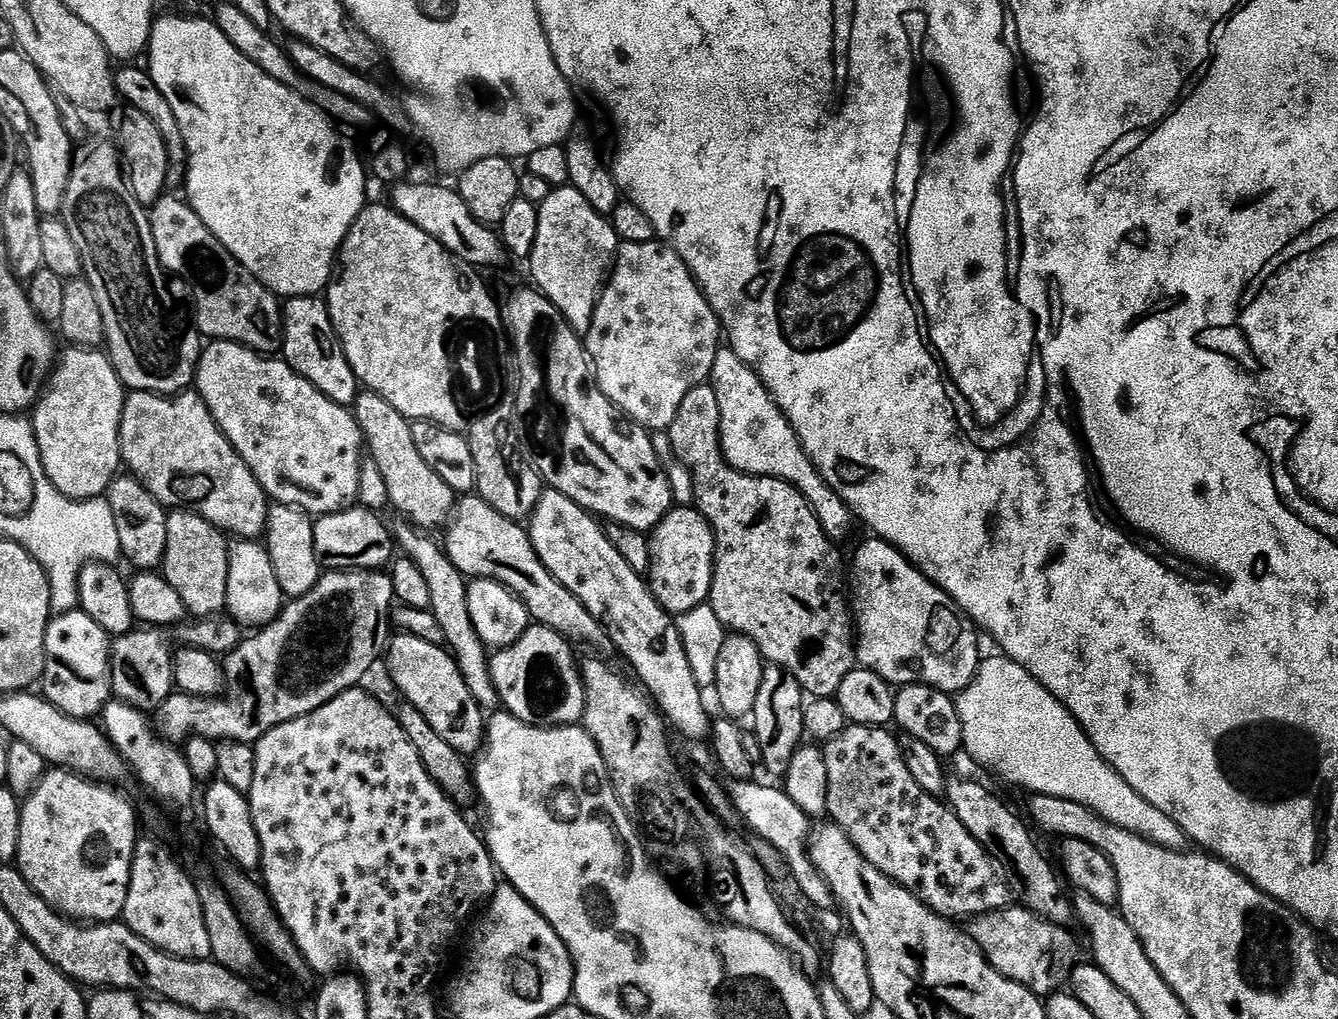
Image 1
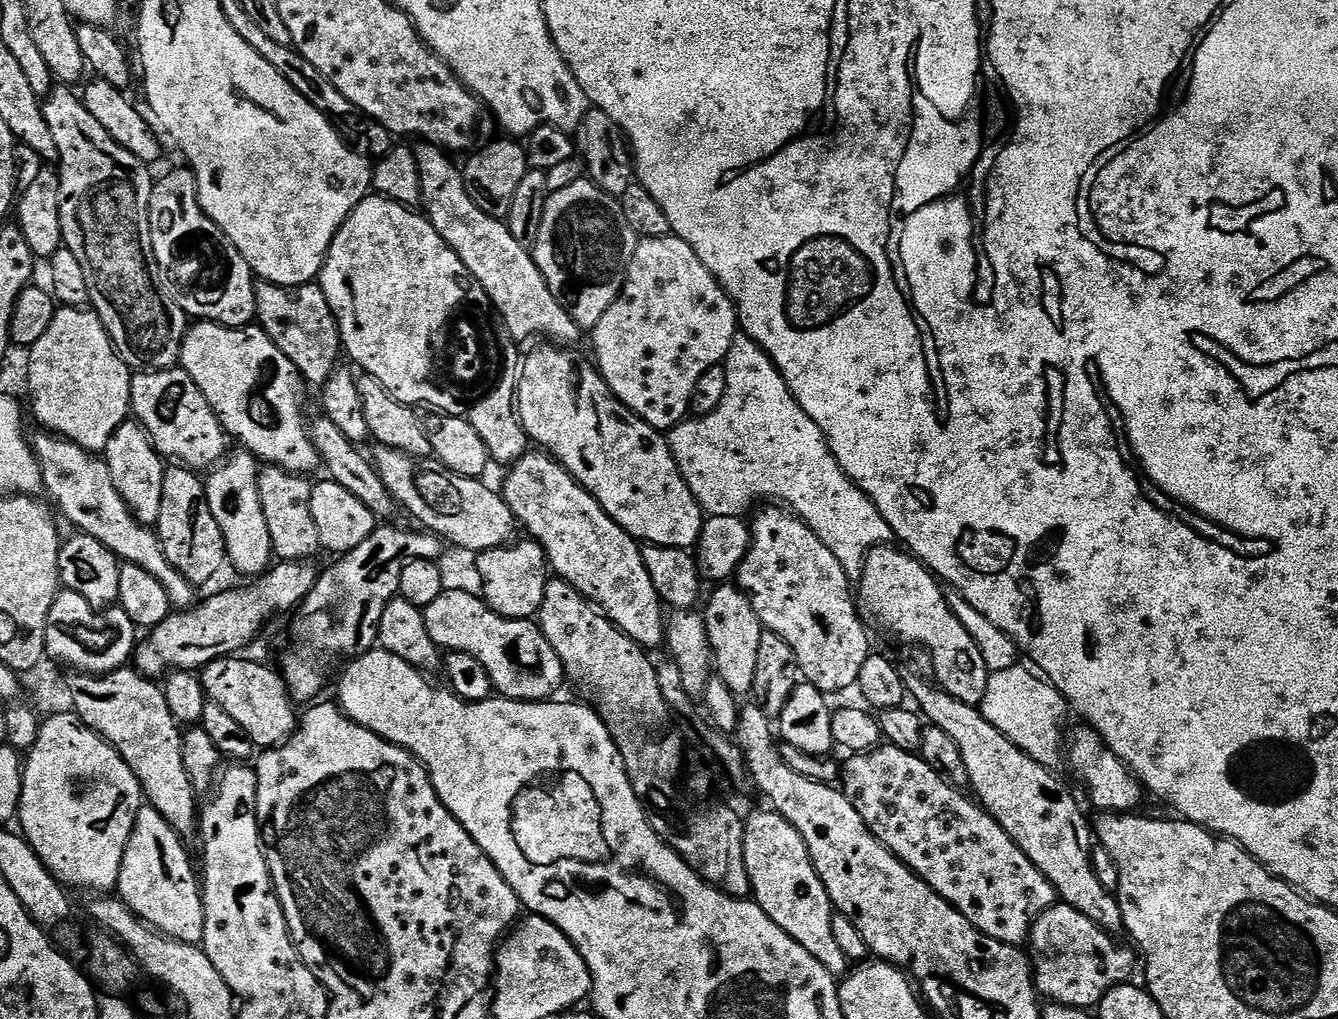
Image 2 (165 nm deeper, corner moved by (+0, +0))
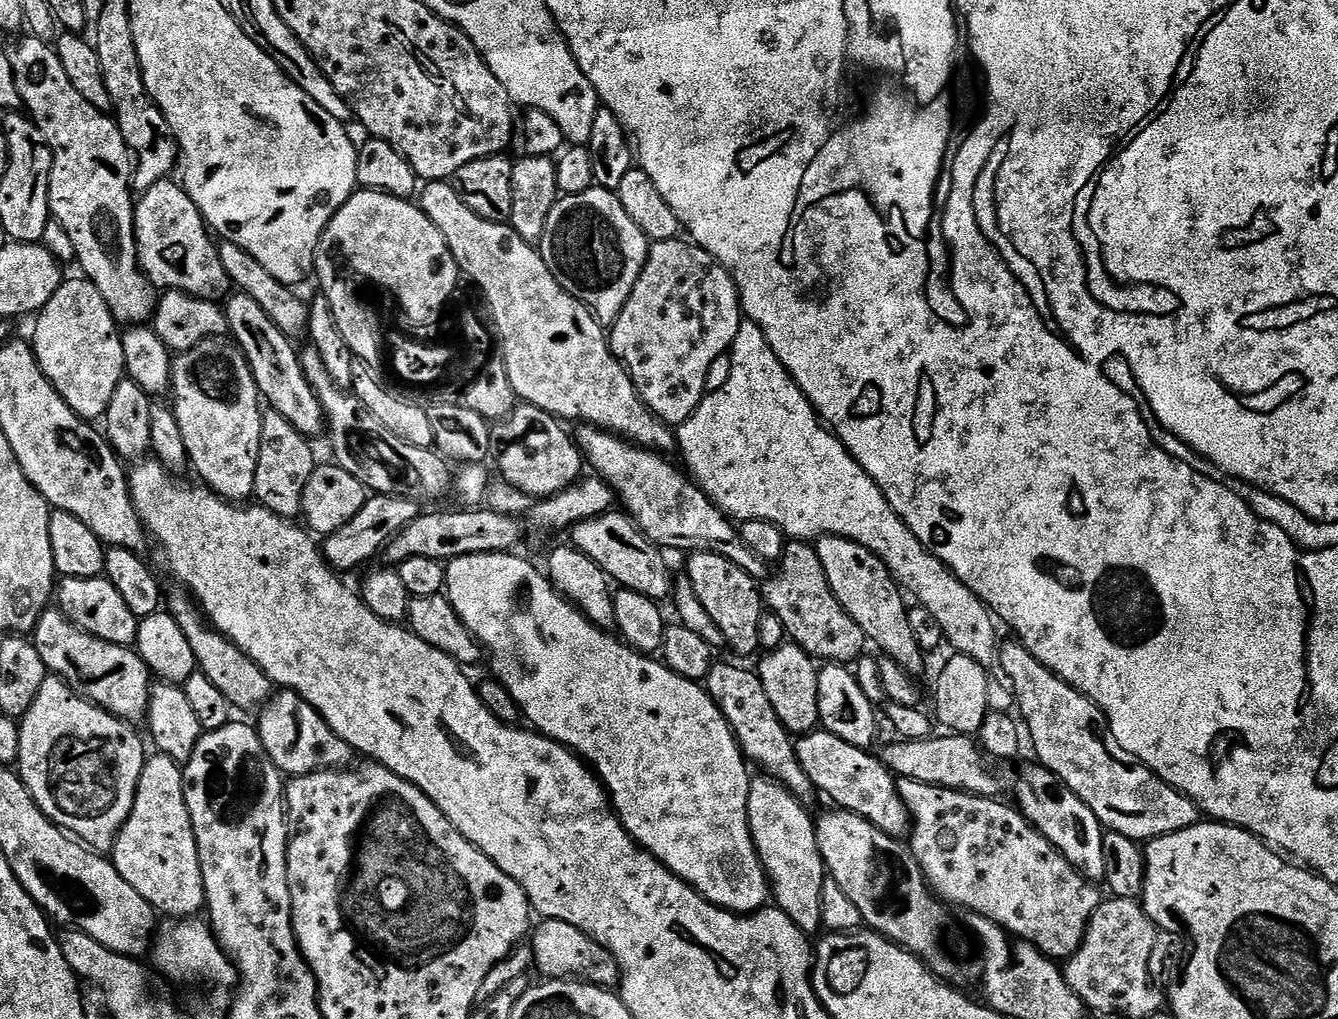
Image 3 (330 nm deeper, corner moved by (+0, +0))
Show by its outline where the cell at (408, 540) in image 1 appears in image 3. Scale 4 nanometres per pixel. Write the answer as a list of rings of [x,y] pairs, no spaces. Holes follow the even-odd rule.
[[[237,291],[226,303],[226,319],[231,339],[239,344],[244,357],[256,379],[261,397],[270,403],[271,411],[282,414],[301,434],[309,438],[325,435],[326,417],[324,408],[310,386],[306,374],[300,365],[300,352],[285,332],[250,298],[246,293]]]

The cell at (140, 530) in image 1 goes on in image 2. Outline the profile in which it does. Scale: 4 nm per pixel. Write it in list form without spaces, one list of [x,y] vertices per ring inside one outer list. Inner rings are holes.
[[[129,418],[118,426],[110,438],[108,447],[102,452],[118,494],[132,509],[132,515],[145,526],[155,525],[162,506],[162,482],[165,461],[152,446],[143,424]]]

